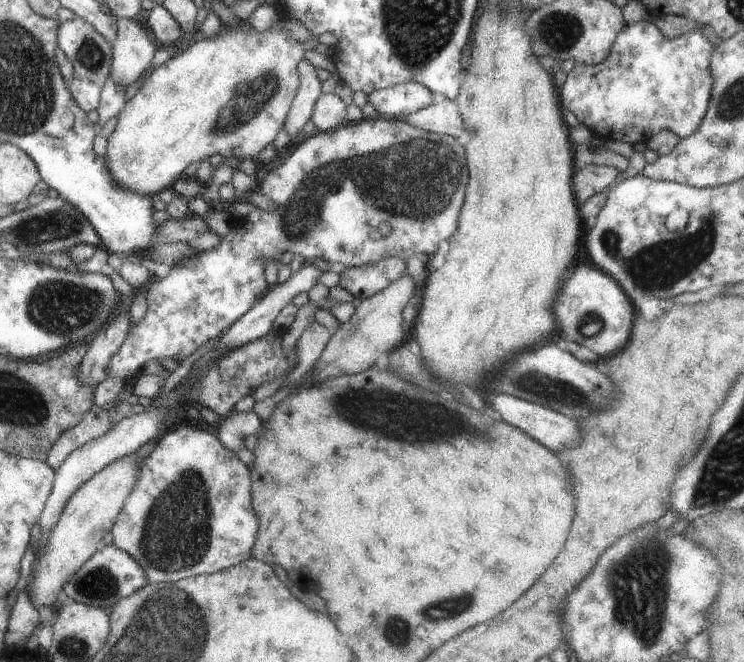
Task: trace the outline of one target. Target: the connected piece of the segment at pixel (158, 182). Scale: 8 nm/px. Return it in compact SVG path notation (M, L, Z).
M276 24L269 26L263 32L255 32L253 28L249 30L239 30L239 28L227 28L221 25L219 31L213 36L201 38L197 42L193 42L189 48L185 48L181 54L171 57L166 62L152 71L152 74L143 81L140 88L138 88L134 95L125 102L123 109L121 109L115 116L117 124L113 128L113 132L109 134L109 138L105 141L105 153L103 160L105 166L111 174L111 178L119 184L125 186L125 190L136 190L139 194L153 197L158 192L169 188L176 178L183 175L183 170L193 164L193 162L203 162L203 158L210 157L212 154L221 154L223 158L231 160L245 160L245 158L256 160L256 155L261 152L267 144L272 142L275 134L279 132L283 126L283 120L287 116L287 110L291 106L291 102L297 90L299 90L299 76L295 74L297 62L303 58L303 48L301 43L296 42L293 38L289 38L285 32L281 32Z

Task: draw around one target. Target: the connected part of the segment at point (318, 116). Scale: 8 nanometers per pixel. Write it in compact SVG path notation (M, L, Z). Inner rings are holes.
M321 93L312 108L311 123L319 131L335 130L345 124L345 109L343 100L335 93Z

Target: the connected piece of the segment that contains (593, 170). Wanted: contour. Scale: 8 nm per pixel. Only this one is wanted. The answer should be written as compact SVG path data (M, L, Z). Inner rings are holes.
M586 164L579 168L571 176L571 188L576 204L579 206L595 192L607 188L615 180L617 172L617 168L605 165Z

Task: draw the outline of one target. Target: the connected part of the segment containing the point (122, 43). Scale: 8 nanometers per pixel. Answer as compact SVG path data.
M117 18L115 40L110 44L111 66L106 80L127 87L149 66L155 46L147 39L147 30L133 19Z

